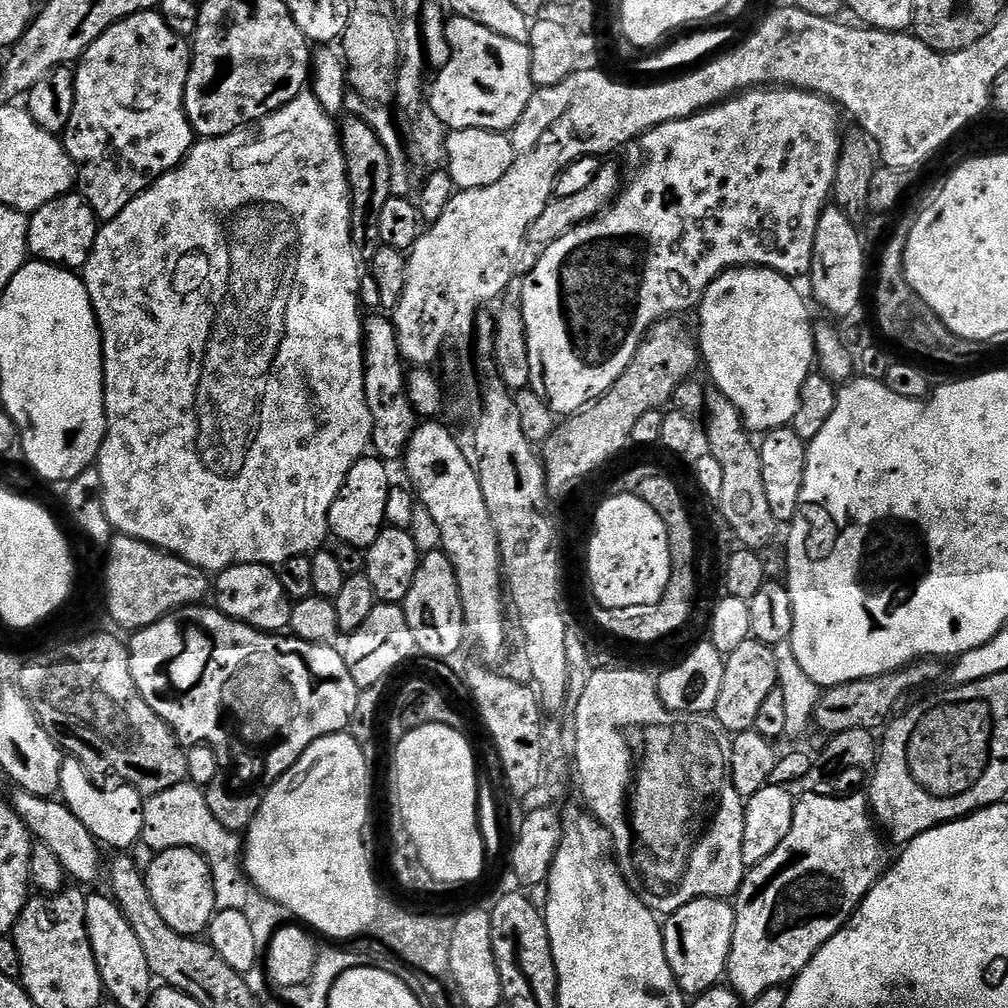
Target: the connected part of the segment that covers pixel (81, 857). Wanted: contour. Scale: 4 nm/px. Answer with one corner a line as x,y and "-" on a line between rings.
13,791
10,799
12,808
22,818
22,822
32,831
33,837
39,843
45,844
52,853
58,858
58,862
62,862
65,873
69,877
72,876
77,885
85,886
91,880
101,879
102,864
100,868
100,852
101,845
90,834
90,830
86,830
86,826
82,826
82,822
78,822
78,818
74,818
74,814
59,799
49,798
47,796
35,796
29,792

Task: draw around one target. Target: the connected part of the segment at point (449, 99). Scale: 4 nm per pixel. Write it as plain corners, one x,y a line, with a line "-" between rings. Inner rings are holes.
458,15
447,21
445,38
452,53
446,66
435,73
432,93
426,96
427,106
448,130
481,128
507,133
522,118
534,91
528,45
510,42
510,38

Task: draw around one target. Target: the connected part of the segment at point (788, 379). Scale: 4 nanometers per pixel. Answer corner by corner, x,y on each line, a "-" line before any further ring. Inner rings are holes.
730,268
714,278
714,282
710,282
698,309
698,351
703,363
708,363
708,372
716,383
713,384
715,391
734,402
744,420
745,428
753,433
757,432
756,434
791,425
794,414
798,414
802,382
806,382
806,378
814,370
814,320
808,317
809,301
804,301
799,290
792,284
795,283
789,277
772,268

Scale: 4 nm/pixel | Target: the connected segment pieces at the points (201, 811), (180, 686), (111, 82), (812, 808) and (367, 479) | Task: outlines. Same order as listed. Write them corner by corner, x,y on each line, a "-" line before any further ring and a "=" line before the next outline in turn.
185,782
170,790
164,790
162,794
157,796
147,797
144,802
142,844
143,847
152,848
153,853
165,852
171,848
189,848
202,854
206,858
214,878
217,909
238,910
239,912
248,912
251,909
254,885
248,879
248,873
244,866
245,841
237,833
226,830
226,826
222,826
222,822
218,822
218,818
214,818
214,814
210,814
210,806
206,806
203,788
198,788
191,782
=
189,606
179,608
168,616
163,616
158,622
154,622
148,628
141,628
135,633
136,636
128,644
128,657
130,658
130,674
134,674
134,686
142,694
142,698
162,718
175,734
177,741
185,749
190,749
196,744
208,744
218,754
218,762
225,773
231,774
241,785
244,786
267,786
273,784
318,738
333,736
335,732
345,731
349,727
351,719
354,718
355,706
358,705
358,698
361,689
350,678
350,670
346,670
344,653
339,647
330,644
311,644
291,634
273,634
271,632
259,632
257,628
251,628
243,624
241,620
230,618
226,613
221,612
215,606
=
153,10
151,12
135,12
134,15
119,20
114,26
110,26
110,30
106,30
106,34
102,34
102,38
95,40
75,65
74,110
70,114
70,122
64,127
62,143
73,162
74,172
78,177
78,191
80,195
86,198
86,202
90,202
97,221
107,222
113,220
118,214
122,214
124,207
135,196
145,192
159,176
165,176
188,156
188,152
194,143
194,133
184,113
184,91
188,81
188,67
191,64
189,41
176,34
174,30
170,30
159,11
=
867,795
799,797
796,800
794,822
790,822
790,834
786,834
786,838
782,838
782,843
778,845
778,850
774,850
774,854
770,854
770,858
762,858
762,862
758,862
753,868
745,871
742,886
734,897
736,917
734,918
734,938
732,939
730,954
728,955
727,987
731,988
740,997
741,1001
747,1002
758,998
758,994
766,994
766,990
771,988
791,985
796,977
799,976
800,971
812,961
814,954
818,954
821,946
826,942
830,942
830,938
834,938
834,934
838,934
838,930
846,927
852,915
855,914
858,905
866,898
868,891
884,875
890,864
890,856
888,860
888,852
884,849
884,844
886,845
885,837
881,835
877,825
874,823
=
365,454
360,461
346,474
346,482
334,498
334,506
330,506
328,515
328,531
341,544
349,544
367,550
378,538
378,534
386,527
386,498
390,481
388,481
389,465
375,454

